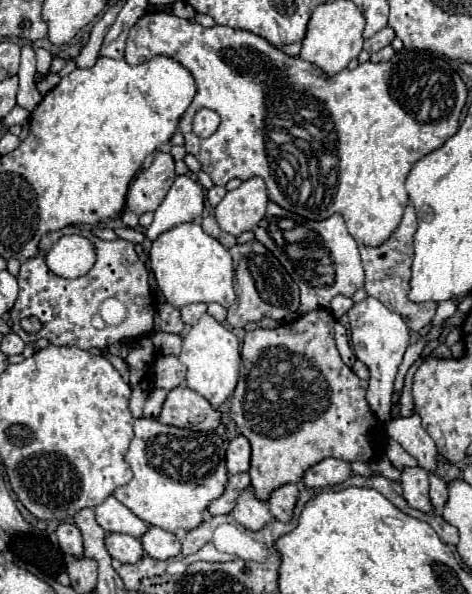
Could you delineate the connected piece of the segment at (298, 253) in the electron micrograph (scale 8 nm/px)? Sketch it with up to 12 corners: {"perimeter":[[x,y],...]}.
{"perimeter":[[269,202],[255,240],[301,290],[297,314],[363,286],[341,214],[305,220]]}

